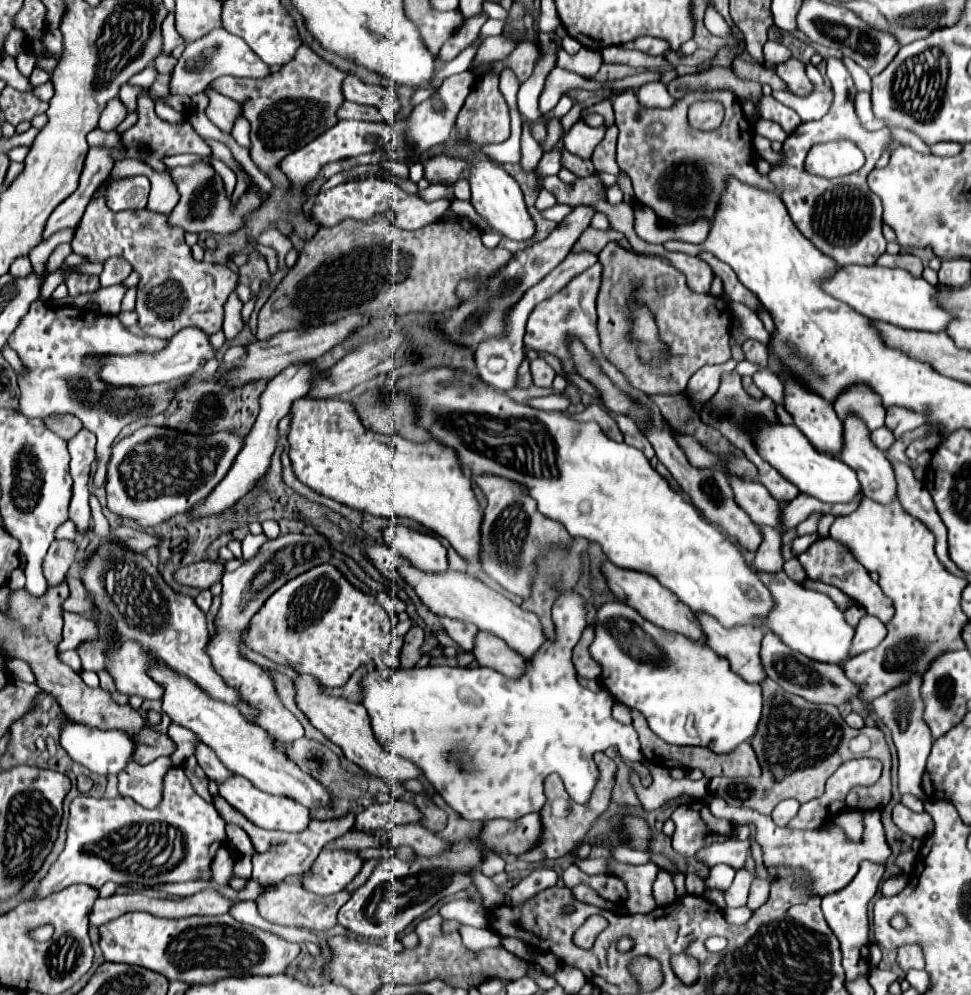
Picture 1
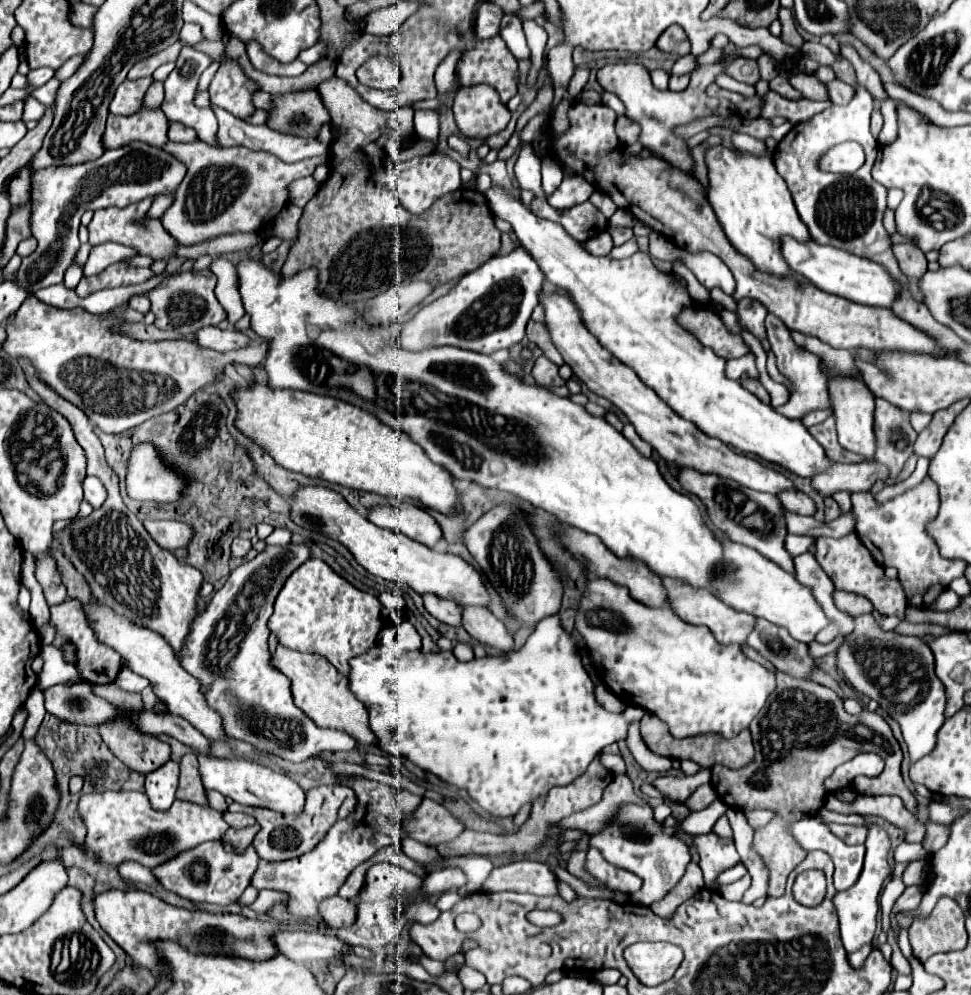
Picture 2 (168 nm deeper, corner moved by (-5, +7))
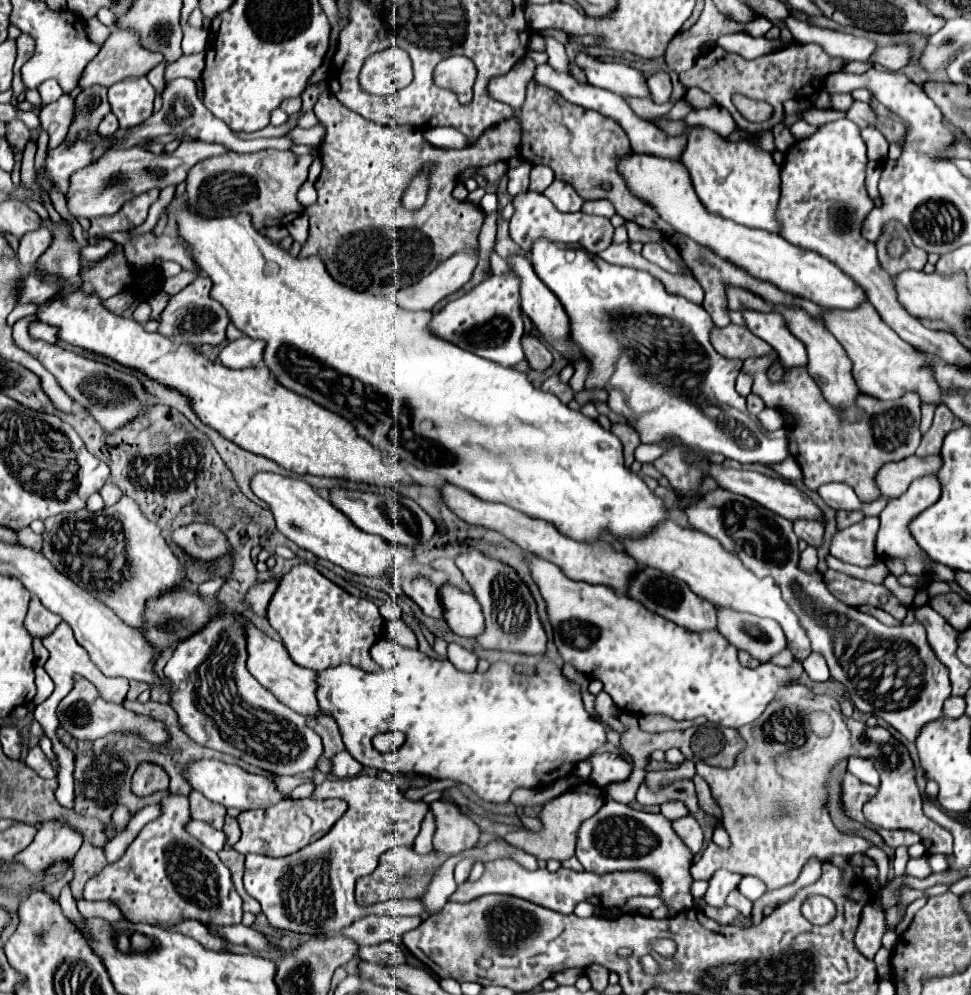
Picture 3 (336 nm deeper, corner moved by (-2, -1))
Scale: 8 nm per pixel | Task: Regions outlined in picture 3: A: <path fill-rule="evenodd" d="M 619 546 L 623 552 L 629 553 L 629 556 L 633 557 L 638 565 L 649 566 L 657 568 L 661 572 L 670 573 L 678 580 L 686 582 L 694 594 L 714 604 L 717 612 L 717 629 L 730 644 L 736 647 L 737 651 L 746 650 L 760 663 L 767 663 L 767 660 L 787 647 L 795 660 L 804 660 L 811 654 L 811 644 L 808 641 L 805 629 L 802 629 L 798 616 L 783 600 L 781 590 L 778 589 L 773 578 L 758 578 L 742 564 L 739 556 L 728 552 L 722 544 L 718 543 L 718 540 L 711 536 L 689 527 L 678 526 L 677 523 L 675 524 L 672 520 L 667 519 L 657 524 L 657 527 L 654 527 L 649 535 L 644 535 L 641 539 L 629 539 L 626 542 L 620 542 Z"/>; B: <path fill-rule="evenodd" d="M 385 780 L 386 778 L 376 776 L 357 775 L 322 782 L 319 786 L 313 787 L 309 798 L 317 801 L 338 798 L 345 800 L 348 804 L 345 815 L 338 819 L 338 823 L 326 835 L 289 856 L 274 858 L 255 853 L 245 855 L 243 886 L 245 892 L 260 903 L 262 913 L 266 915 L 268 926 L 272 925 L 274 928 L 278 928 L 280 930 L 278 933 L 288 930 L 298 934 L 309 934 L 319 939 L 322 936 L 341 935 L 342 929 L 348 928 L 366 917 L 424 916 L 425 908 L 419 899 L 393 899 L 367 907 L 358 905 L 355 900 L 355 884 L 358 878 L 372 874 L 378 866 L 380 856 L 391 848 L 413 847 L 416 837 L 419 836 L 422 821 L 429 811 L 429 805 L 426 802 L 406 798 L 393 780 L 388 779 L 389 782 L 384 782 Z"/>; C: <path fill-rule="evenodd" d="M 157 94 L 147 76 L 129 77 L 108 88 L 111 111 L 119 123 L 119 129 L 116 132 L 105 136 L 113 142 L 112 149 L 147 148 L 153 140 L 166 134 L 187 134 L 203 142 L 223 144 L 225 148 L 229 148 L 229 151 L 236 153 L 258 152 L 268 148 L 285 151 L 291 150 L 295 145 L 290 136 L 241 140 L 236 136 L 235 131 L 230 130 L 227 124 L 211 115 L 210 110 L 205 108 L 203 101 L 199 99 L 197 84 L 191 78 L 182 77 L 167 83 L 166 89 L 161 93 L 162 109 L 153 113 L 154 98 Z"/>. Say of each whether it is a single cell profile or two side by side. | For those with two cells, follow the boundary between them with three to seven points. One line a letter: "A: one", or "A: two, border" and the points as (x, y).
A: two, border (716, 607), (727, 606), (734, 610), (773, 619), (780, 626), (787, 646)
B: one
C: two, border (153, 113), (136, 125), (119, 129)

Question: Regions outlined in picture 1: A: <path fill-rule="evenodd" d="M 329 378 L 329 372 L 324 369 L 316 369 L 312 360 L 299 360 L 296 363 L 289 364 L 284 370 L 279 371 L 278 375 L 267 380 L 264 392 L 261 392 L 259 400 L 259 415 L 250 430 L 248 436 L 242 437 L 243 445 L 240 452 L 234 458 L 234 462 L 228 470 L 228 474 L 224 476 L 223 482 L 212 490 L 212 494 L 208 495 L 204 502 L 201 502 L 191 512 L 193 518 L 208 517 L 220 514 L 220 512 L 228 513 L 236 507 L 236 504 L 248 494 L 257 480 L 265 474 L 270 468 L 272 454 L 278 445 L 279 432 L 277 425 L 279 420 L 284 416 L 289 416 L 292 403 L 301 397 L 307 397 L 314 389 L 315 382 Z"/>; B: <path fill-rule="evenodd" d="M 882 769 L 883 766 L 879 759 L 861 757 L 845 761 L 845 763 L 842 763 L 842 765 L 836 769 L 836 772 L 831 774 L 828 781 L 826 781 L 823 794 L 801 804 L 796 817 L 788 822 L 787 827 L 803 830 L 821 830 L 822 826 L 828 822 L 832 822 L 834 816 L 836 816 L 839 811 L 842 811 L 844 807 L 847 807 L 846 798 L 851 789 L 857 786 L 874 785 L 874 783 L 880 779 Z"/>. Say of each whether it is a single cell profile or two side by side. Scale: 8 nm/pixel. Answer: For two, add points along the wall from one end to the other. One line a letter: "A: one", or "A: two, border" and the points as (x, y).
A: one
B: one

